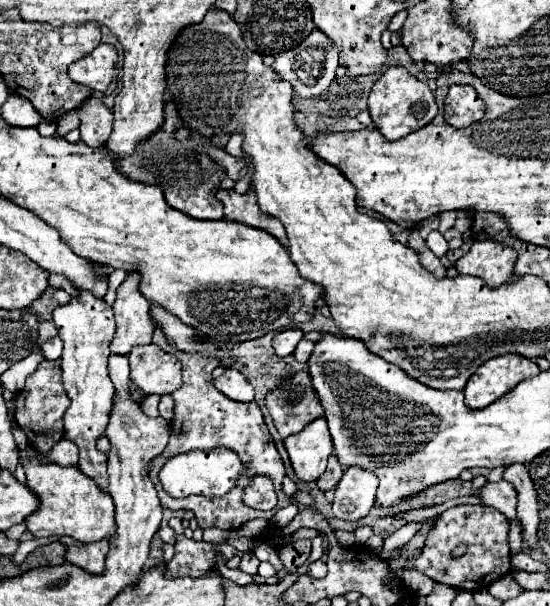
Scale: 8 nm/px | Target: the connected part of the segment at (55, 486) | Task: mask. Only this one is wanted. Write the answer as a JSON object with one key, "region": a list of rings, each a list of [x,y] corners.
{"region":[[[30,448],[20,452],[20,462],[26,472],[26,486],[38,496],[38,512],[30,514],[24,524],[34,538],[42,536],[72,536],[82,544],[98,542],[106,536],[114,536],[114,502],[102,492],[94,480],[84,476],[76,466],[58,466],[38,458]]]}

